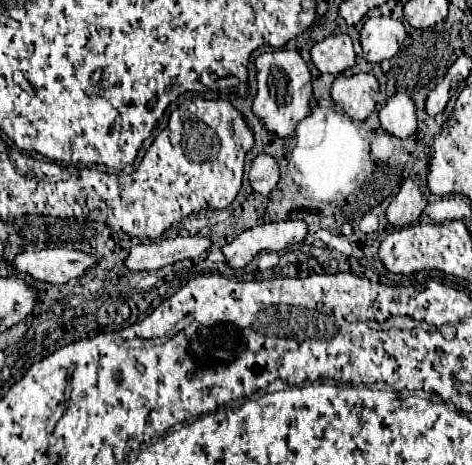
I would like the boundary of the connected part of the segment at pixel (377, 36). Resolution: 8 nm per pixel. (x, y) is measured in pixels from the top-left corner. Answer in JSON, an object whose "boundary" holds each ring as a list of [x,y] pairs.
{"boundary":[[[385,16],[367,18],[359,36],[363,58],[373,64],[379,64],[381,60],[389,60],[399,52],[405,38],[407,32],[399,20]]]}

